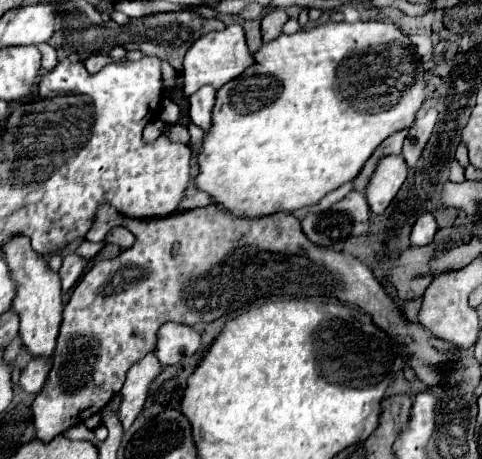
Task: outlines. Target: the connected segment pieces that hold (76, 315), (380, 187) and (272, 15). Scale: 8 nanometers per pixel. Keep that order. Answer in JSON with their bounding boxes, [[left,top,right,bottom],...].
[[32,205,454,443],[366,155,408,215],[262,9,288,43]]

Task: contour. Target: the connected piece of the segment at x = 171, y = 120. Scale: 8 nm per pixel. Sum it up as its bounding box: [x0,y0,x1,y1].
[160,99,180,125]

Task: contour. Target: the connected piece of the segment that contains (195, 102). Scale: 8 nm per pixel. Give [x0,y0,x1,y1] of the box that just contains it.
[190,87,216,133]

